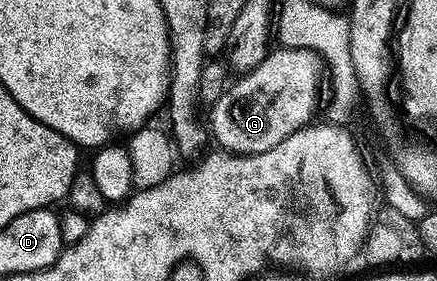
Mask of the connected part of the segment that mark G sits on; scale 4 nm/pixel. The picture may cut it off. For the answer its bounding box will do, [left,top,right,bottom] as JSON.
[210,49,326,155]

